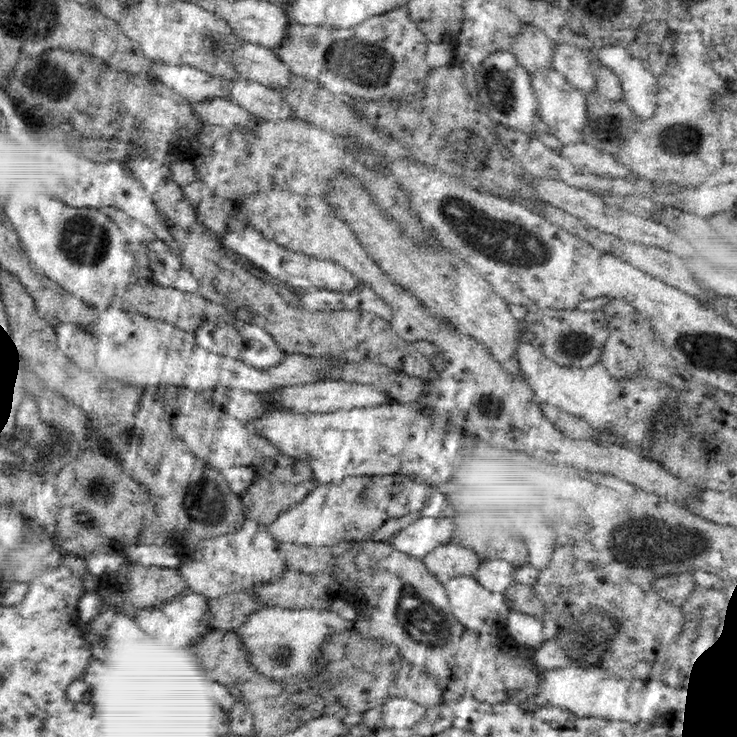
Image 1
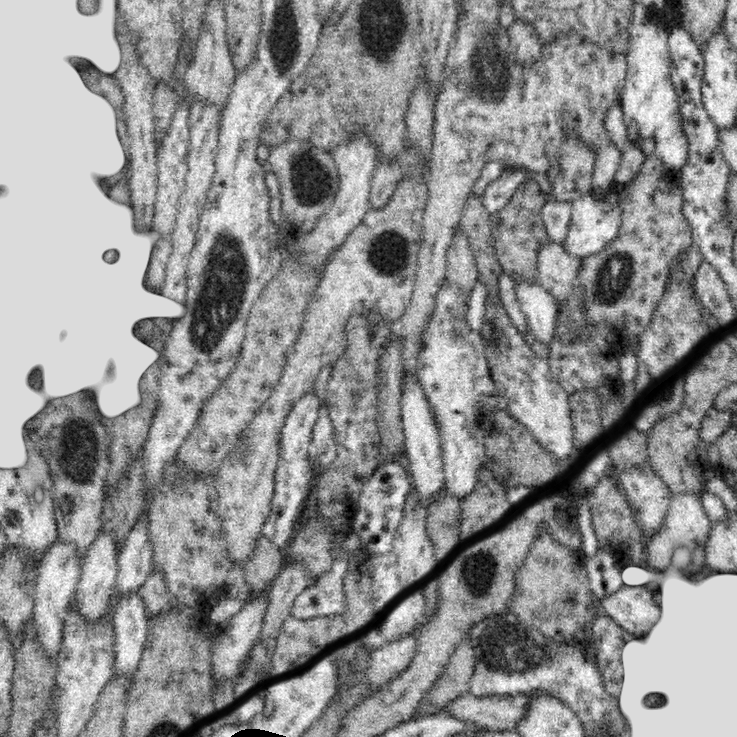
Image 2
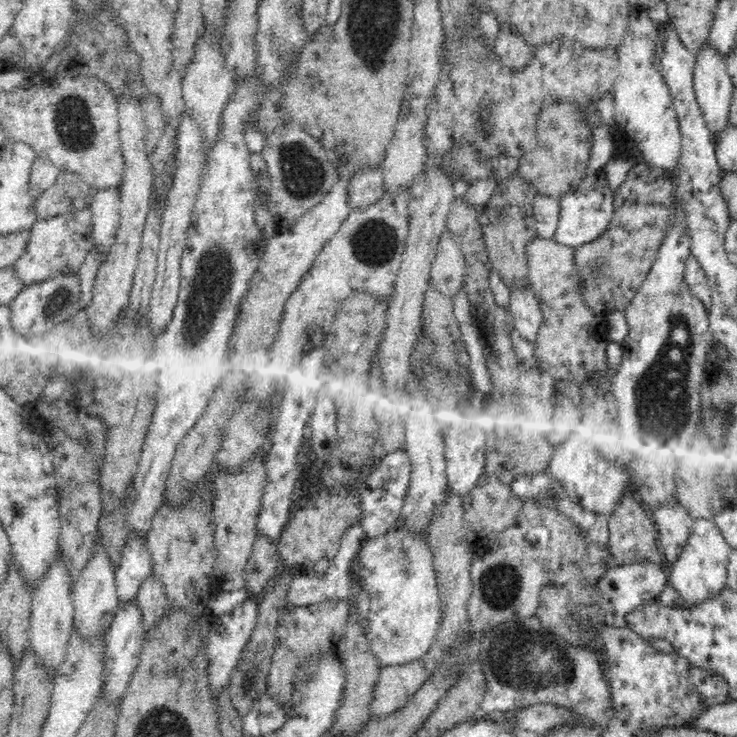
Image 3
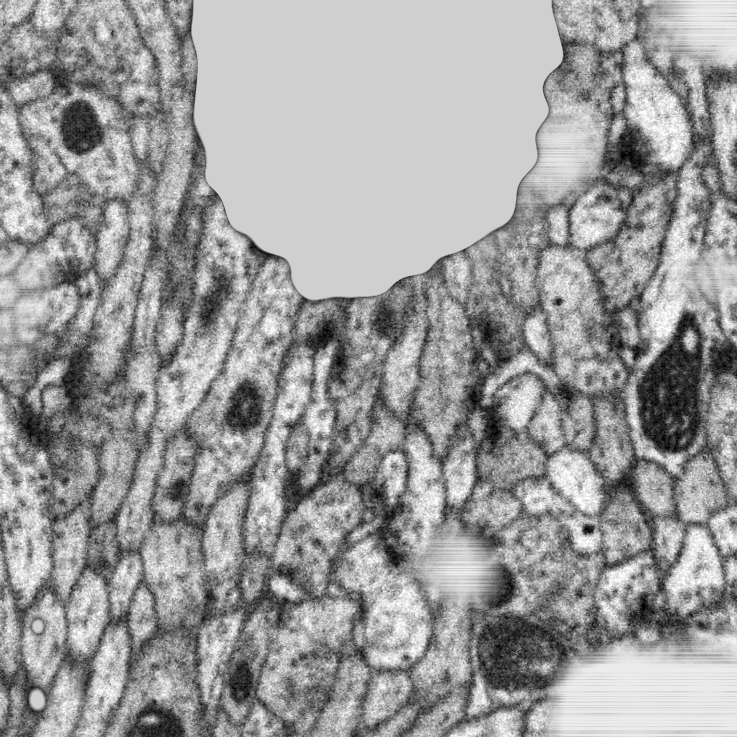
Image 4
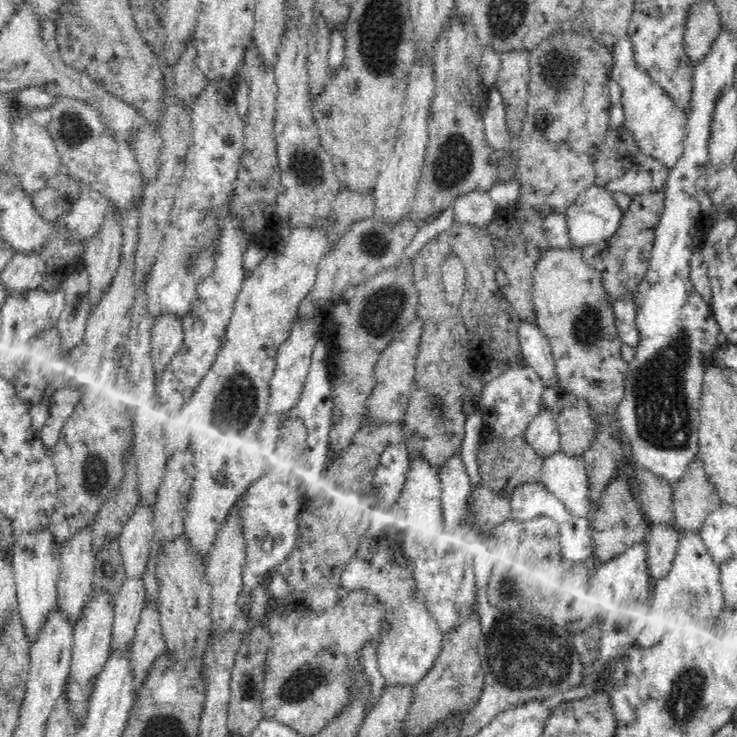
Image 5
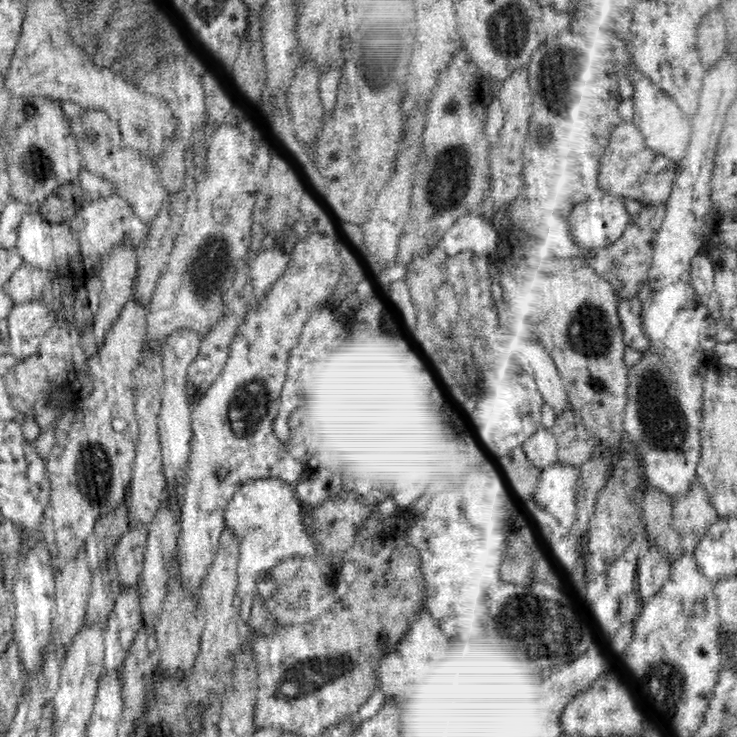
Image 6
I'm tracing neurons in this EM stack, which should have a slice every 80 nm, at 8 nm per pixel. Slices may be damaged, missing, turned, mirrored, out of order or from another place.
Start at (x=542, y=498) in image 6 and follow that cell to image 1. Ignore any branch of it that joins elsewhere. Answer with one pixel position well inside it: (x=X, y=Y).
(x=239, y=560)

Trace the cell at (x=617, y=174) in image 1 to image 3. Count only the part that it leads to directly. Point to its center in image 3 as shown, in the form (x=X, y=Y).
(x=106, y=206)

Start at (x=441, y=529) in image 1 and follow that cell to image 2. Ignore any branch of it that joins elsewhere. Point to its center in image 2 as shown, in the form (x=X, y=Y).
(x=540, y=308)

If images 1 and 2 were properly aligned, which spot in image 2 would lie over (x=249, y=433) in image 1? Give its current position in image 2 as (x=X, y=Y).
(x=465, y=484)

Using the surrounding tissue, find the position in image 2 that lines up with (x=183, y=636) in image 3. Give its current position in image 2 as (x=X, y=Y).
(x=184, y=646)

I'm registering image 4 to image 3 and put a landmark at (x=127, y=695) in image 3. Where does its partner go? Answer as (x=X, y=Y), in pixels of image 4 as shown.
(x=120, y=694)

